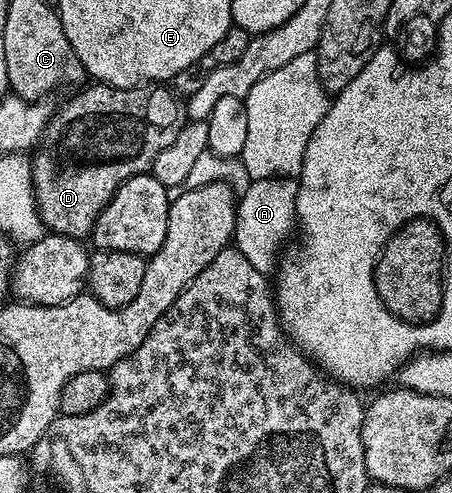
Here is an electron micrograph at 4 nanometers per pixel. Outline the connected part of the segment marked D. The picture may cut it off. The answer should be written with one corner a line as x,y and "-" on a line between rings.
141,84
130,88
88,85
76,92
81,94
74,95
61,110
59,107
53,113
48,127
44,129
44,137
30,158
32,185
36,187
40,217
44,219
47,229
53,234
81,240
91,235
96,217
102,208
106,208
114,192
118,192
126,180
149,173
154,156
158,156
162,148
170,148
170,144
174,144
186,121
185,103
167,85

